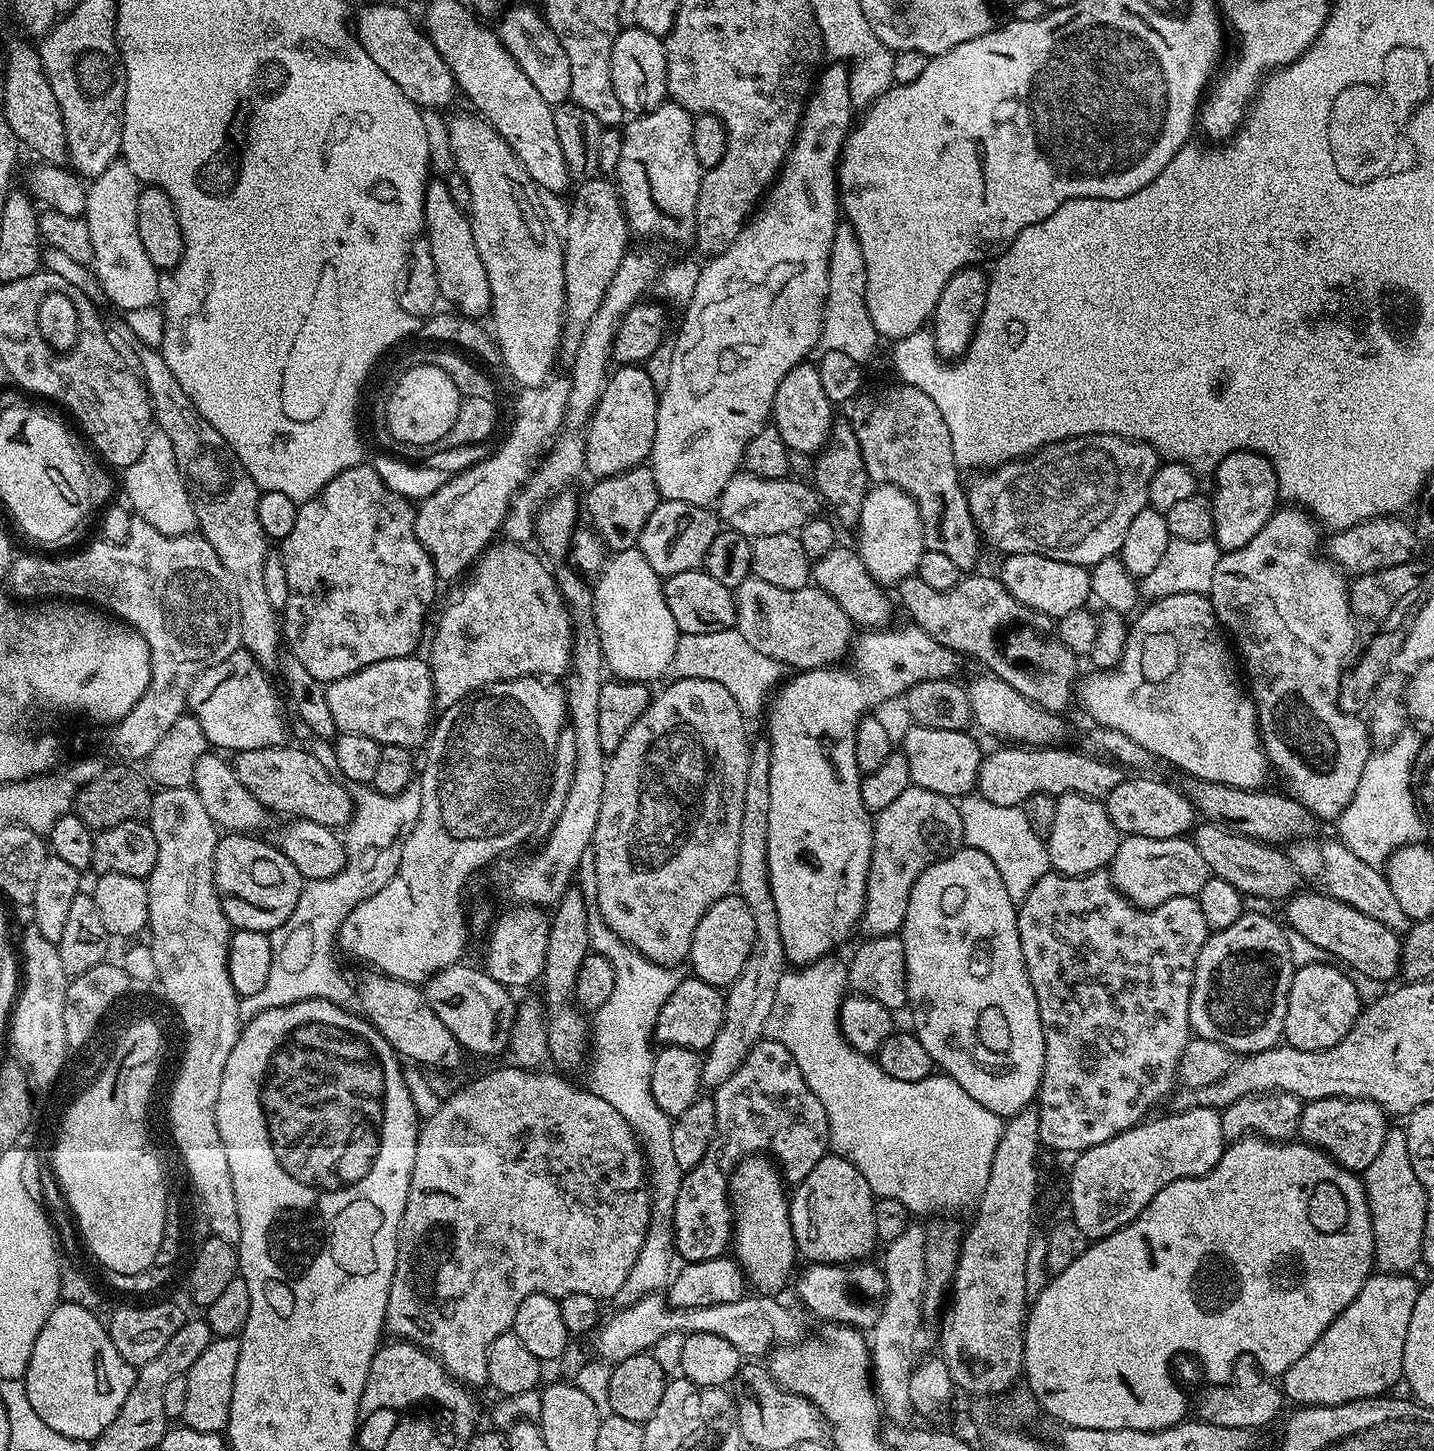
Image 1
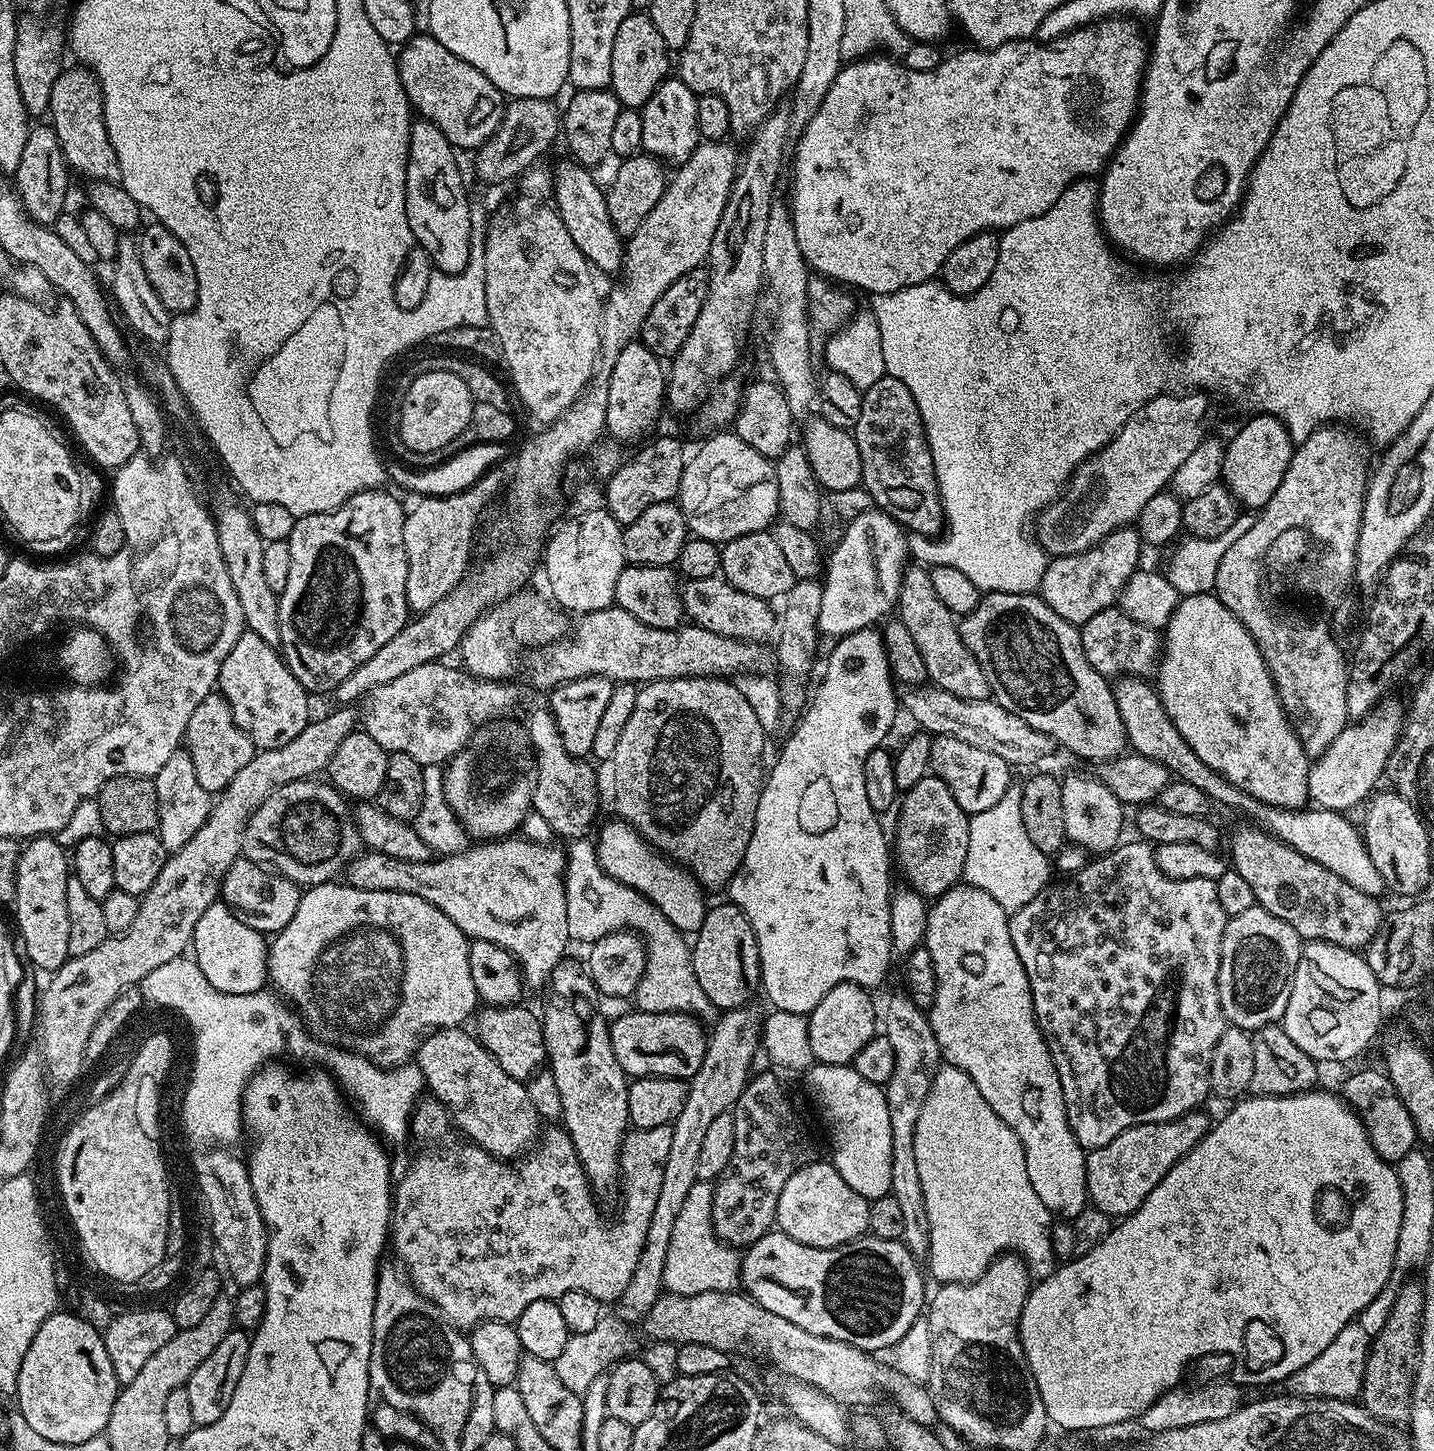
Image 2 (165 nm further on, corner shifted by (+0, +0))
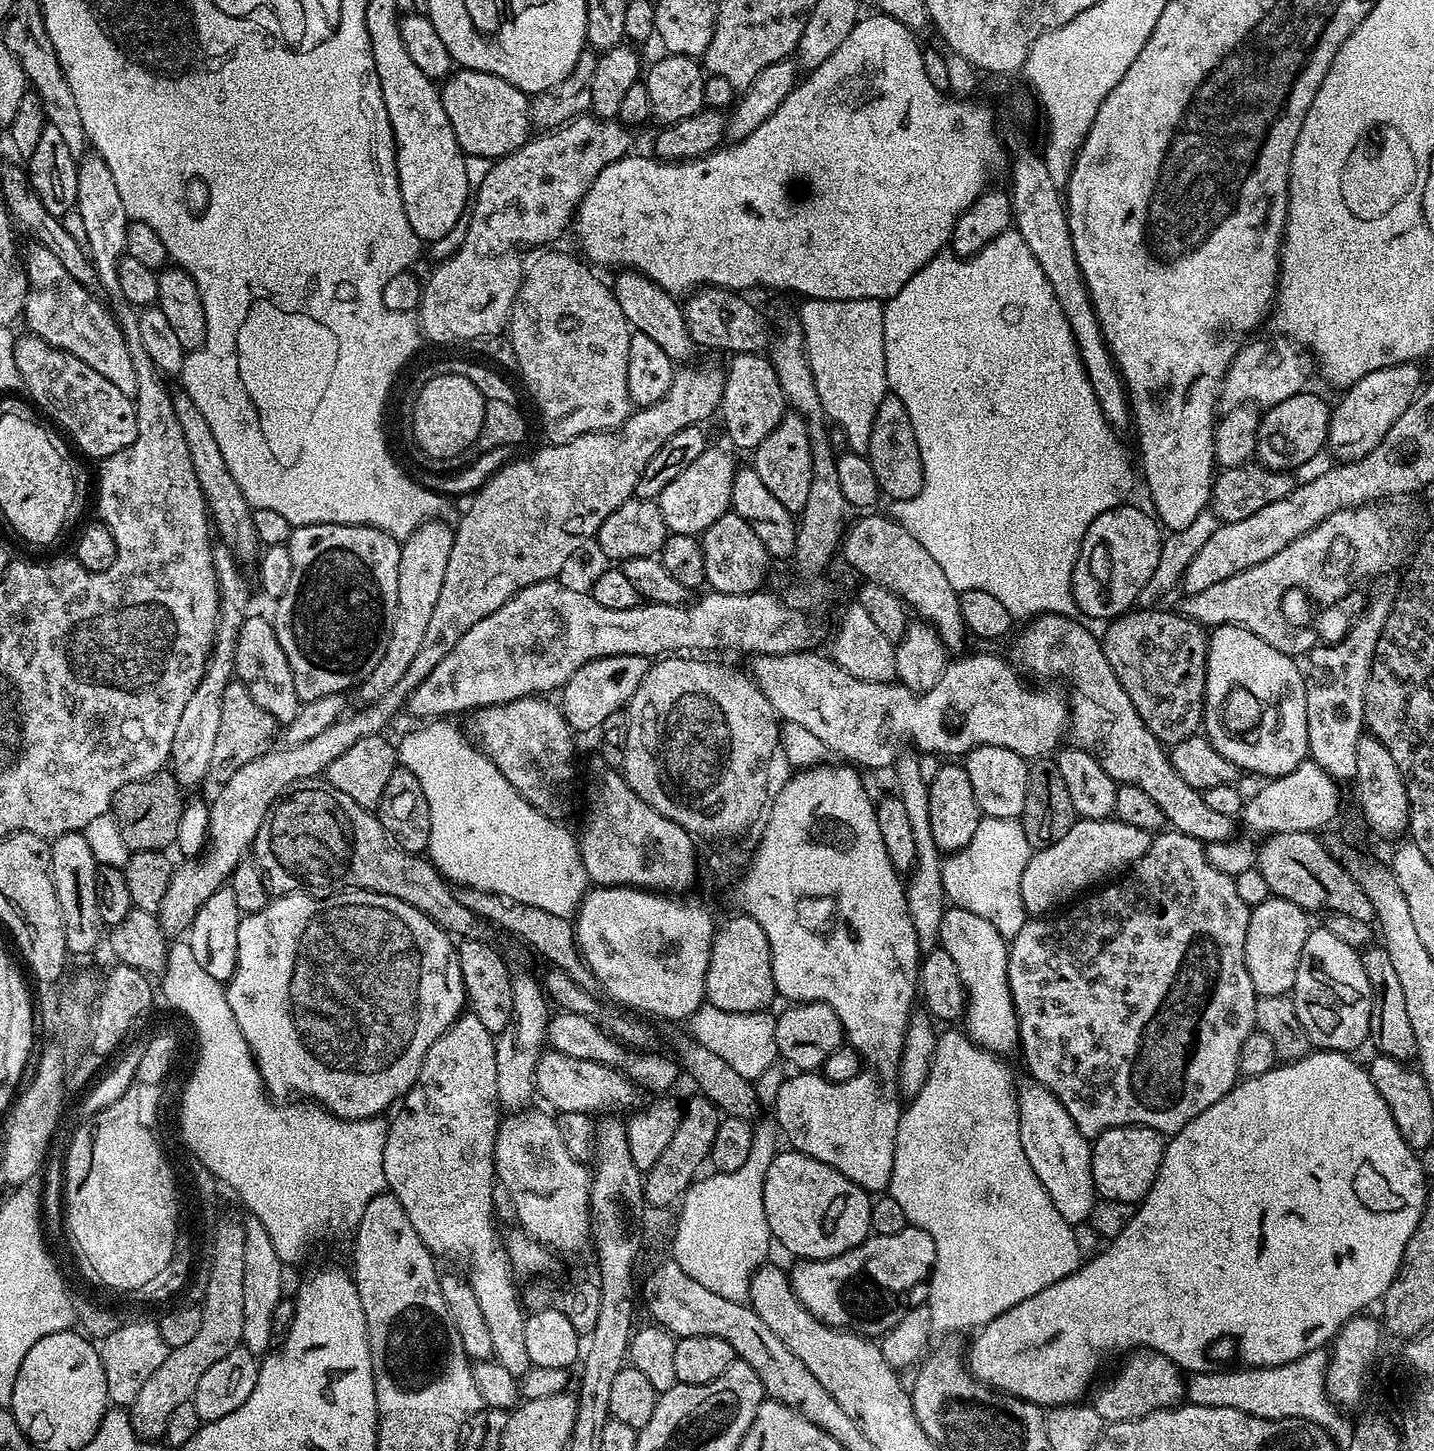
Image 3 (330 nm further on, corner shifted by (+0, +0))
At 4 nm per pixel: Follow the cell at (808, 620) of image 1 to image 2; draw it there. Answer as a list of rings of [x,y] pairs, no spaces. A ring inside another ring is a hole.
[[[719,575],[711,576],[710,578],[698,578],[697,580],[684,580],[680,589],[680,597],[684,603],[684,615],[693,624],[697,624],[699,628],[705,628],[710,630],[714,634],[722,634],[726,638],[734,638],[735,640],[751,640],[753,642],[764,642],[767,641],[767,636],[771,637],[778,628],[778,616],[777,613],[772,613],[773,605],[767,600],[762,598],[754,598],[754,594],[742,594],[742,590],[734,590],[734,586],[730,586],[730,582],[726,582]]]

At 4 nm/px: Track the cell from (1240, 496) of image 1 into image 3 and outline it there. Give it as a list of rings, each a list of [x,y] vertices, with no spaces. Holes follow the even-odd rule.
[[[1305,390],[1278,402],[1261,415],[1255,459],[1265,468],[1293,470],[1308,464],[1328,443],[1328,423],[1332,413],[1330,404],[1312,390]]]

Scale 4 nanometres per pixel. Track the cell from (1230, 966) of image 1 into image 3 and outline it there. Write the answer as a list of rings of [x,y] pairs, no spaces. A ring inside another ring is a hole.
[[[1272,896],[1249,911],[1246,970],[1250,970],[1250,982],[1254,982],[1257,997],[1291,993],[1298,974],[1298,962],[1302,958],[1302,946],[1306,946],[1310,931],[1308,920],[1309,913],[1281,896]]]

